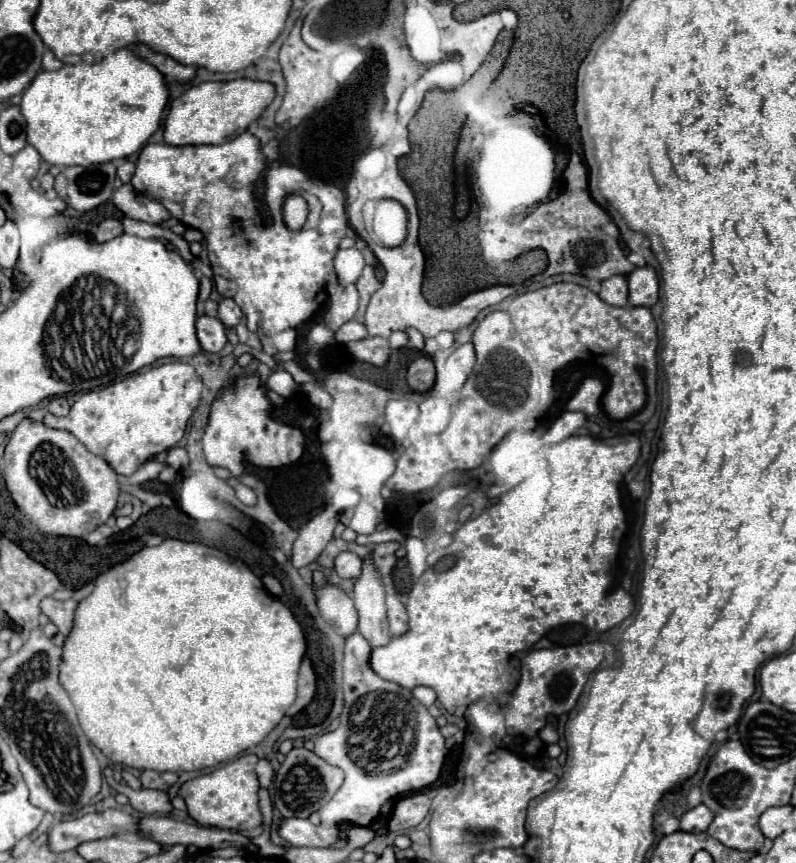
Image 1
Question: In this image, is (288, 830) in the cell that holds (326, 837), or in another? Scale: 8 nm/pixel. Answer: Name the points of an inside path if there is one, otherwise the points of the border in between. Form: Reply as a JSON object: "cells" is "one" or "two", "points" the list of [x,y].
{"cells":"one","points":[[321,843],[288,831]]}

